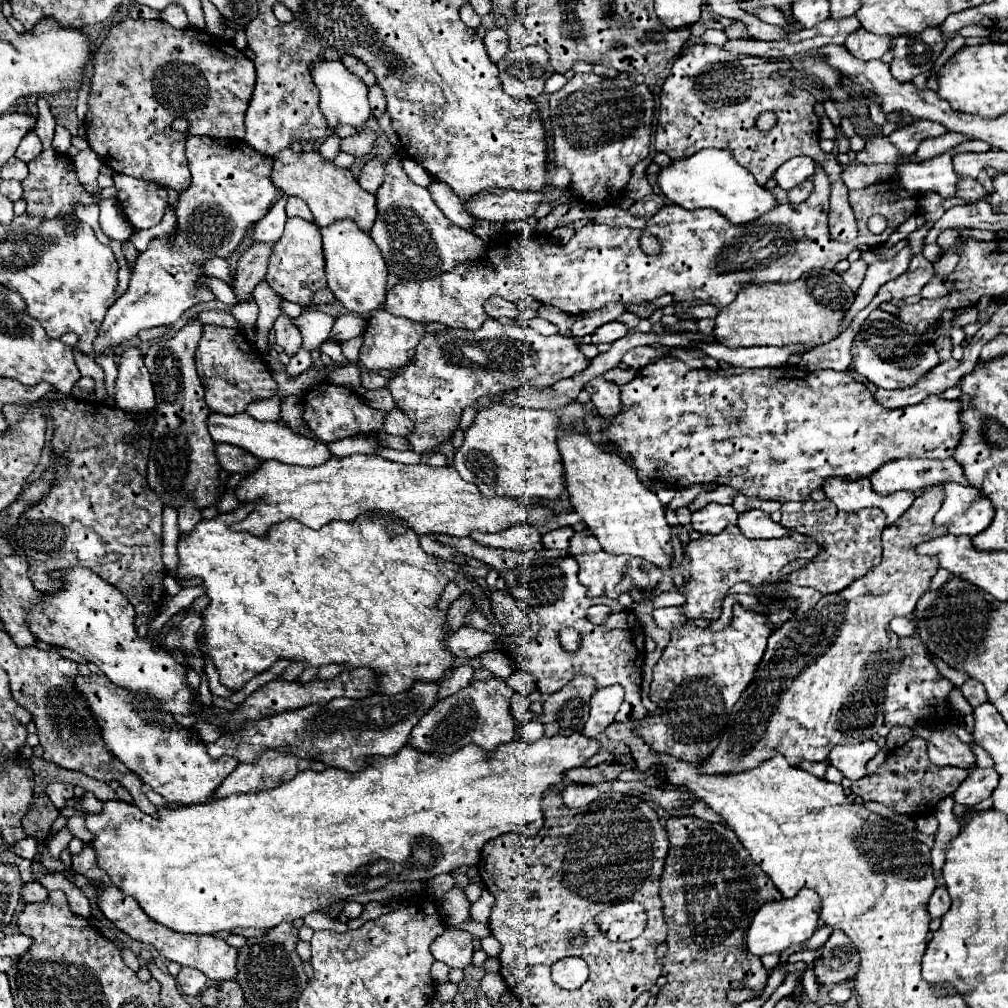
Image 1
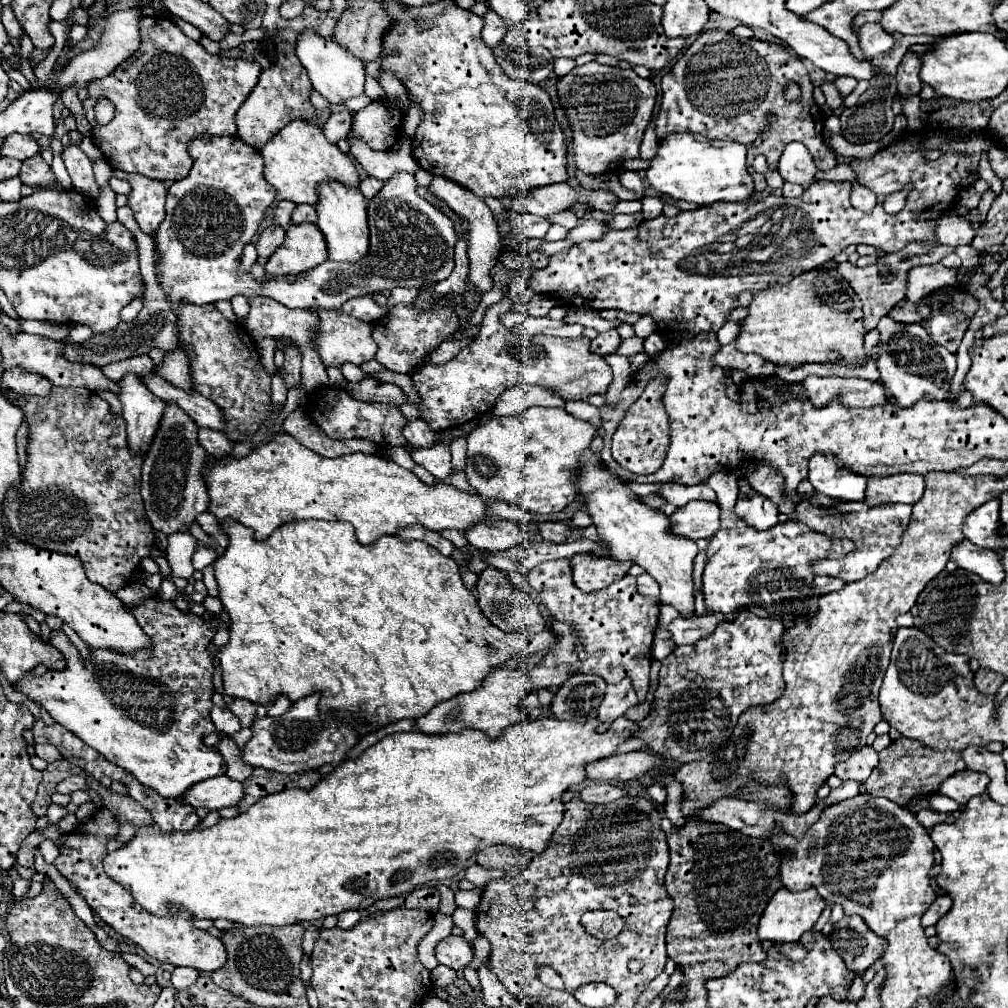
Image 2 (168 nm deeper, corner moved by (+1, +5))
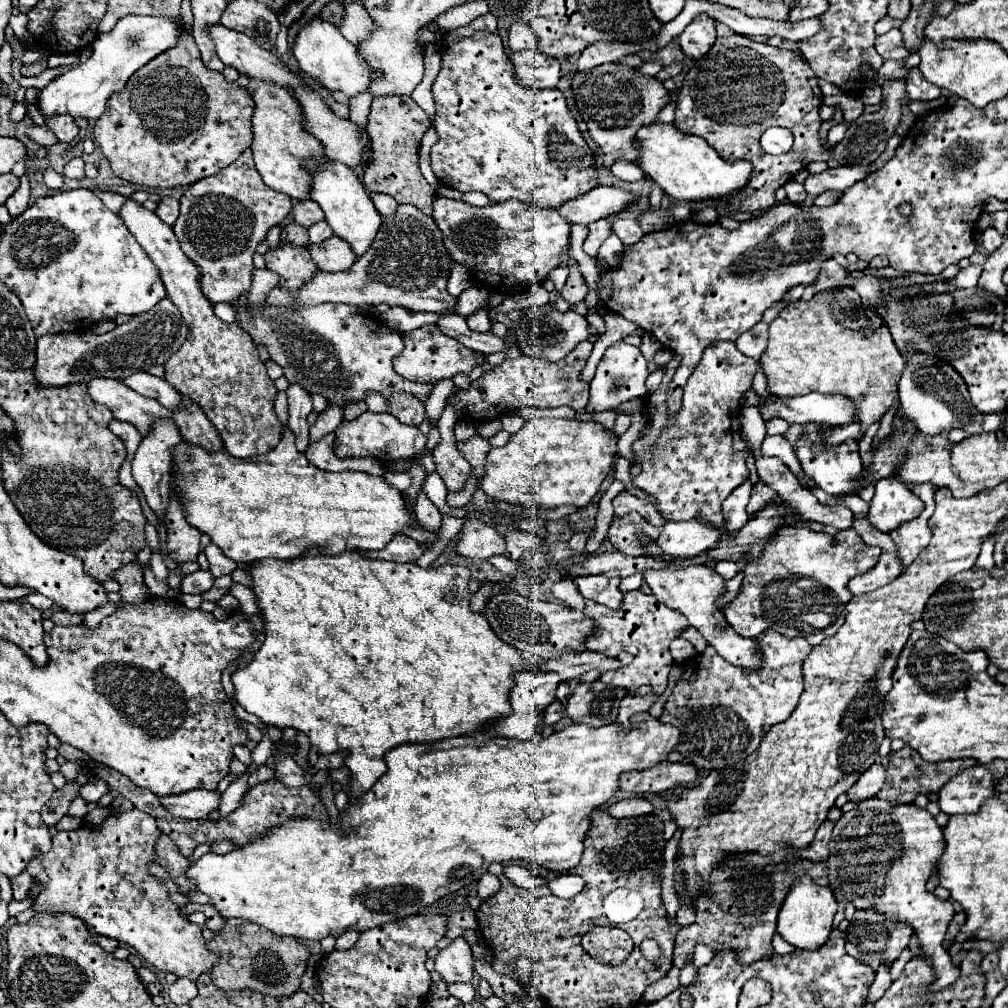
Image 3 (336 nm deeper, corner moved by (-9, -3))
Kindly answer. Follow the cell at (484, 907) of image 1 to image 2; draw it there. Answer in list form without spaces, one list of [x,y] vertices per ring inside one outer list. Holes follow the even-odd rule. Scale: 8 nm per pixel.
[[[471,889],[471,891],[457,891],[455,893],[455,903],[459,905],[459,907],[463,907],[463,909],[475,909],[477,907],[477,903],[479,903],[479,899],[481,899],[481,891],[483,889]]]

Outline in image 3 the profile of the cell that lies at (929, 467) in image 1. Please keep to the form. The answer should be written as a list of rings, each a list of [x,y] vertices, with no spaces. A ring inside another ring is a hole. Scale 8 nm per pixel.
[[[881,479],[875,485],[867,519],[875,529],[889,533],[901,523],[919,517],[923,509],[925,503],[907,485],[897,479]]]

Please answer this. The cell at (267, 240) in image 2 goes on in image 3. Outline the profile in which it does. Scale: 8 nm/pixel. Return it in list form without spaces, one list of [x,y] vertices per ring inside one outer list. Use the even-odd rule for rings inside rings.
[[[289,223],[287,227],[281,229],[281,241],[289,243],[293,247],[307,247],[309,239],[307,239],[307,229],[301,225],[293,225]]]

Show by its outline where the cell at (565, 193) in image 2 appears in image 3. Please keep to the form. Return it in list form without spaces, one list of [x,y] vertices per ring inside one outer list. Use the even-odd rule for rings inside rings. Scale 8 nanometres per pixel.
[[[597,185],[589,193],[575,197],[573,201],[565,201],[565,205],[557,207],[557,213],[561,213],[561,217],[565,217],[571,225],[589,225],[601,217],[623,211],[633,201],[635,197],[623,189]]]

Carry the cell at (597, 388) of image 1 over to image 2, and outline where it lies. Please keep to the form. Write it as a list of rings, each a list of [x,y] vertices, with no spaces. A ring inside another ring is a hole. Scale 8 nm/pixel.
[[[505,297],[503,301],[491,305],[485,313],[477,339],[461,349],[457,357],[453,357],[445,365],[421,365],[417,373],[411,373],[411,379],[421,395],[421,403],[417,405],[421,411],[421,419],[427,425],[441,433],[451,427],[461,427],[469,421],[477,421],[481,415],[493,409],[495,399],[515,385],[539,385],[557,393],[561,399],[581,401],[589,395],[603,395],[613,379],[611,367],[603,357],[595,357],[589,351],[589,339],[585,337],[547,337],[535,335],[531,339],[523,339],[513,335],[507,327],[499,323],[499,315],[513,309],[513,299]]]

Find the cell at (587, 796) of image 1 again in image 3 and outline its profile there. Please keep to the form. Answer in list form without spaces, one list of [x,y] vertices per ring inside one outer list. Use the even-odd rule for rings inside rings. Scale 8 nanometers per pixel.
[[[633,797],[633,799],[621,799],[617,803],[611,803],[607,807],[607,813],[613,817],[639,817],[639,815],[653,813],[653,807],[649,801]]]

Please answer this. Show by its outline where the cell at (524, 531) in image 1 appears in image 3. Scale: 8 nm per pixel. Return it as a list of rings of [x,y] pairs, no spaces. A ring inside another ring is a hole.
[[[465,519],[461,541],[457,543],[457,553],[475,559],[489,559],[493,555],[503,555],[505,537],[477,519]]]

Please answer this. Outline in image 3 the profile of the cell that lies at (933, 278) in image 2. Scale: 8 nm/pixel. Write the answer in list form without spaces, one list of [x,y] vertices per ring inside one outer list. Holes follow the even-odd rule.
[[[969,265],[967,269],[959,271],[955,277],[947,279],[947,287],[949,287],[951,291],[953,291],[953,289],[969,289],[969,287],[975,287],[981,271],[983,271],[981,265]]]

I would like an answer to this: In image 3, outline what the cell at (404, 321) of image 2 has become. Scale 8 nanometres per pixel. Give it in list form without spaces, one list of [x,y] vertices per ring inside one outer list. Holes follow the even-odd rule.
[[[423,325],[403,335],[405,349],[393,359],[395,371],[415,383],[435,383],[439,379],[451,379],[455,373],[469,373],[475,365],[483,363],[485,357],[477,357],[475,351],[459,343],[457,339],[441,333],[437,325]]]

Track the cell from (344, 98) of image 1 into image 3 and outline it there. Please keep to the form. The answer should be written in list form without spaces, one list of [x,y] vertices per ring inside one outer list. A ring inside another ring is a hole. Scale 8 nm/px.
[[[315,17],[309,25],[305,25],[299,31],[293,55],[295,55],[301,71],[305,71],[307,75],[317,79],[331,93],[341,91],[345,97],[355,97],[357,93],[365,93],[371,85],[371,69],[369,69],[367,61],[363,61],[363,57],[359,57],[357,47],[353,43],[349,43],[335,25],[321,21],[319,17]]]

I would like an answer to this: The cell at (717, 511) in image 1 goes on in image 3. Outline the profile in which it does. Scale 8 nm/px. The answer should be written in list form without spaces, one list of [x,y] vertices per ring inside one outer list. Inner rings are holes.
[[[693,519],[693,521],[667,521],[661,527],[657,543],[663,549],[663,553],[671,557],[691,559],[709,551],[709,547],[717,545],[719,539],[721,529],[713,529],[711,525],[705,525],[701,519]]]

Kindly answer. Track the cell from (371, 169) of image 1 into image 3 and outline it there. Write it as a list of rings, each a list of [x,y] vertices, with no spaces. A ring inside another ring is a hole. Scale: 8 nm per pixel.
[[[371,193],[371,199],[375,203],[375,209],[379,211],[381,217],[387,217],[387,215],[393,215],[395,209],[397,209],[397,201],[385,193]]]

